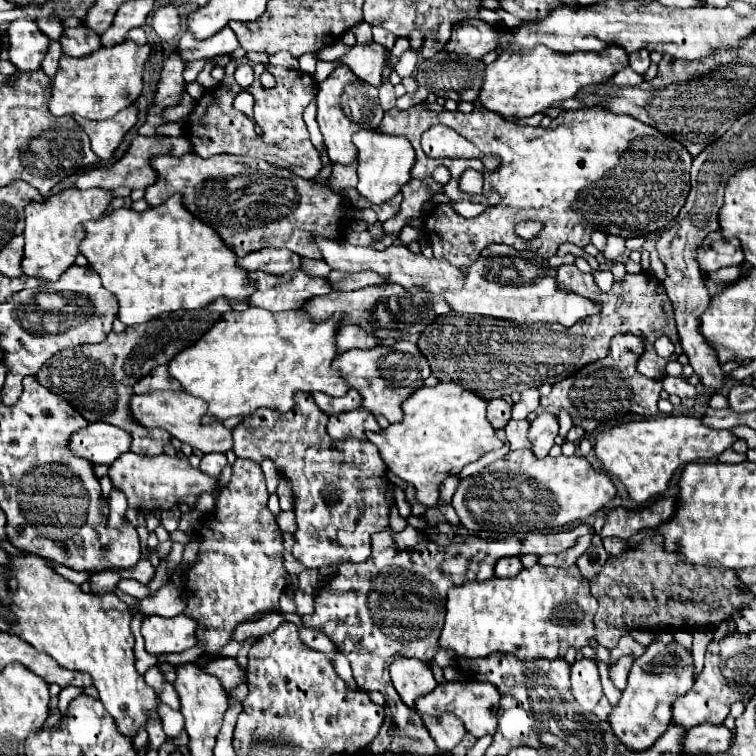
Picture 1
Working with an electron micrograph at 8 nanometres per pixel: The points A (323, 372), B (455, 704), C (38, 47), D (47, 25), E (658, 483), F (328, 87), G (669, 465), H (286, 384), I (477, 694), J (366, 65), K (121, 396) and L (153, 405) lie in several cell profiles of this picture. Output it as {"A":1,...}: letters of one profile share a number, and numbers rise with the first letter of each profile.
{"A":1,"B":2,"C":3,"D":4,"E":5,"F":6,"G":5,"H":1,"I":2,"J":7,"K":8,"L":9}

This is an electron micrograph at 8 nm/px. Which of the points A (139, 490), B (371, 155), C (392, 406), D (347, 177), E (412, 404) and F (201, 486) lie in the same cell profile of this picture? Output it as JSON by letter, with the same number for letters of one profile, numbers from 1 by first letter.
{"A":1,"B":2,"C":3,"D":4,"E":5,"F":1}

